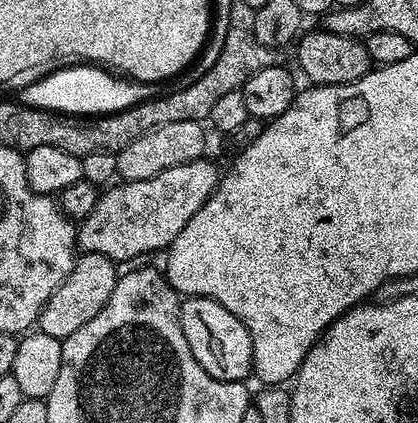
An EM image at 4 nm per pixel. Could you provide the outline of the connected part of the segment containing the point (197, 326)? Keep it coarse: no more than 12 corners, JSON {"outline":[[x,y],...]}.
{"outline":[[208,296],[181,299],[182,334],[219,380],[253,375],[250,330]]}

